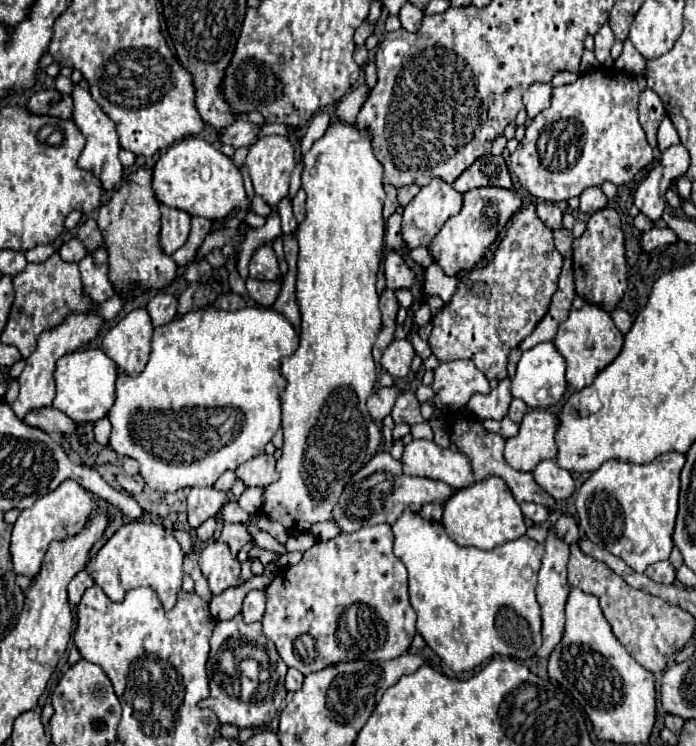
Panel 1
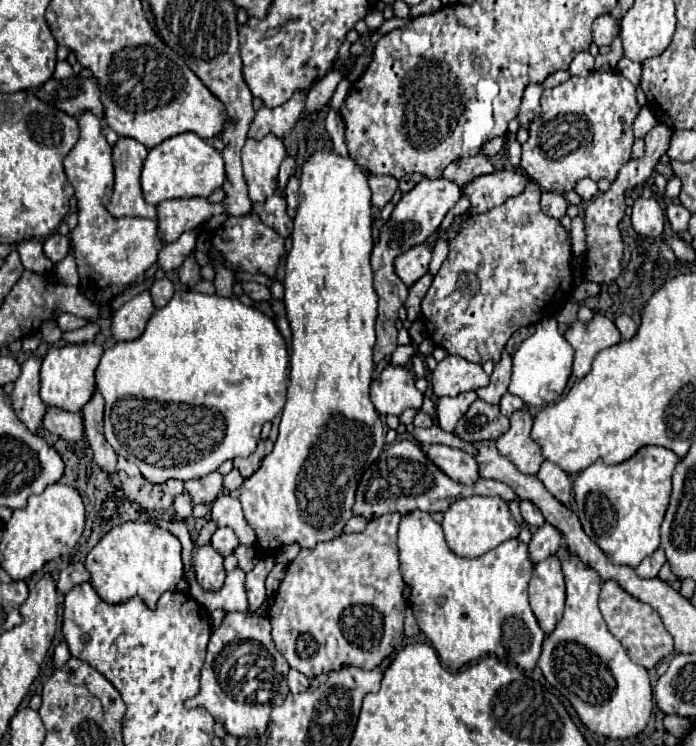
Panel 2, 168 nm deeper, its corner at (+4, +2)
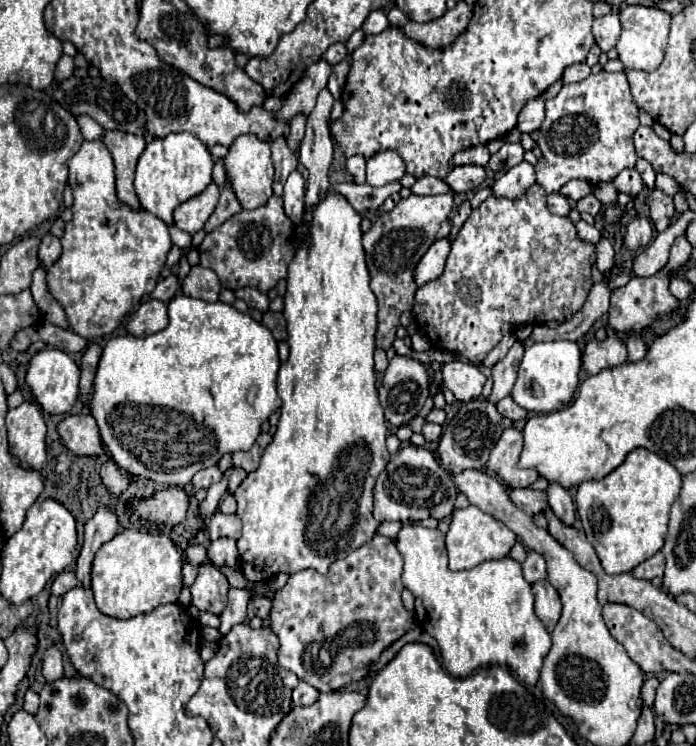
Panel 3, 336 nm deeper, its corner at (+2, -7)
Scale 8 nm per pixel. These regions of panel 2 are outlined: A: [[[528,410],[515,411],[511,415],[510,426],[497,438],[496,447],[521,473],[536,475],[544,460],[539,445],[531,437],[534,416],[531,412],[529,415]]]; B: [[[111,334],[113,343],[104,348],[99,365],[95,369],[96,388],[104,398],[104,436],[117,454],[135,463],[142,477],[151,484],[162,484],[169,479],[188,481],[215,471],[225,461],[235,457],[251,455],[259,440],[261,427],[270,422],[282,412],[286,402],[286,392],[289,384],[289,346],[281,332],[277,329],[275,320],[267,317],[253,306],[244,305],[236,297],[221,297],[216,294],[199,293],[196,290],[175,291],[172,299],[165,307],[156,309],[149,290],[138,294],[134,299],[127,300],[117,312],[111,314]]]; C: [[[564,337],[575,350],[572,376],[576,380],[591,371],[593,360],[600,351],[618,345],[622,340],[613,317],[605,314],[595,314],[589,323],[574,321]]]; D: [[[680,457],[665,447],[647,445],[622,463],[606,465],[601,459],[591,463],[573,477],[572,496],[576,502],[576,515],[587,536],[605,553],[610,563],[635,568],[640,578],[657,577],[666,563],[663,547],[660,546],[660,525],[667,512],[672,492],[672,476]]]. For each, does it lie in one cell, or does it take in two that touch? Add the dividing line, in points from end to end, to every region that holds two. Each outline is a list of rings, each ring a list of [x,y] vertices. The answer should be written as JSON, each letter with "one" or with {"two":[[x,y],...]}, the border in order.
{"A":"one","B":{"two":[[156,309],[148,318],[142,332],[136,338],[113,340]]},"C":"one","D":{"two":[[659,545],[647,556],[636,568]]}}

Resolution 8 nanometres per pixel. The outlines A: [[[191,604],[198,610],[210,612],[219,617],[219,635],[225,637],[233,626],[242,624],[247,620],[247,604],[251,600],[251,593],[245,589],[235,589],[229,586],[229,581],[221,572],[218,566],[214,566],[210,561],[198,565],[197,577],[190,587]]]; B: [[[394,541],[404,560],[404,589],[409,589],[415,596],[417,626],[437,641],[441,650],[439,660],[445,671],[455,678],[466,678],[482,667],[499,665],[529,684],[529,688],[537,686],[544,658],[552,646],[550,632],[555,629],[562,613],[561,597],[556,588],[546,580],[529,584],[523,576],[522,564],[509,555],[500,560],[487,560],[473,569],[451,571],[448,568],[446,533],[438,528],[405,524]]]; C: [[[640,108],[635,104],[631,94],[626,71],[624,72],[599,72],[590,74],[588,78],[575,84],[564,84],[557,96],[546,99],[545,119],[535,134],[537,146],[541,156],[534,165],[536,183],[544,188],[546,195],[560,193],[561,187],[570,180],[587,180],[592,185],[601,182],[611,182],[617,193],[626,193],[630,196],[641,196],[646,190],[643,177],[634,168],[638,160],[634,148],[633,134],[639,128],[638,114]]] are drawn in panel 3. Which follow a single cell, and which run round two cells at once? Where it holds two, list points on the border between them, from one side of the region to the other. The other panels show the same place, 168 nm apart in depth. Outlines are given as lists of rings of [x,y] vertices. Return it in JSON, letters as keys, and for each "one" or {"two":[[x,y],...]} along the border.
{"A":{"two":[[230,587],[227,590],[226,606],[219,616]]},"B":{"two":[[532,585],[534,614],[549,633]]},"C":{"two":[[633,168],[626,167],[612,182]]}}

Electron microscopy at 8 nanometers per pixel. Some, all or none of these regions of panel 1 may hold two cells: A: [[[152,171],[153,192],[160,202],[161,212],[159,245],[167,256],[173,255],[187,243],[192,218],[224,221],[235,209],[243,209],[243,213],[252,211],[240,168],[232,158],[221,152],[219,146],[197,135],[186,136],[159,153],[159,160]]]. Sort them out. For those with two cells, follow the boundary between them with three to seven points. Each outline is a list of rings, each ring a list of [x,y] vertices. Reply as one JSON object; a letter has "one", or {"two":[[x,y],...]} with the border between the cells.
{"A":{"two":[[160,204],[164,203],[180,208],[192,217]]}}

